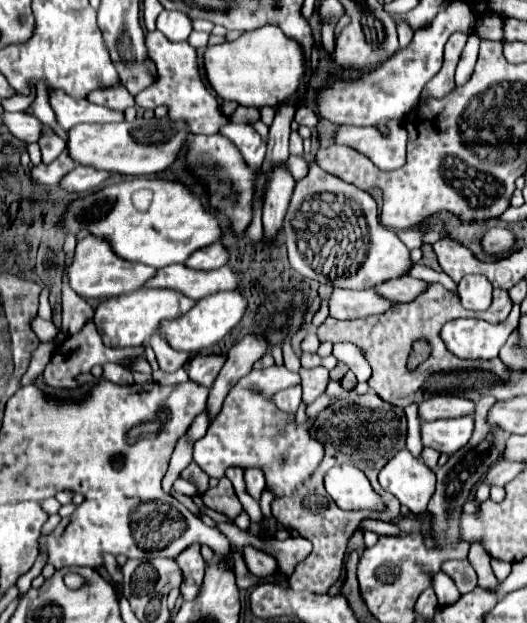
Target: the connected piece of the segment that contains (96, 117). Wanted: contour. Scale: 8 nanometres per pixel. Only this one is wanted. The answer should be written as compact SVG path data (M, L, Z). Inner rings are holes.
M47 89L49 105L55 111L57 123L63 131L79 125L79 123L121 123L125 121L125 113L107 109L103 105L93 105L87 99L73 99L63 91Z

